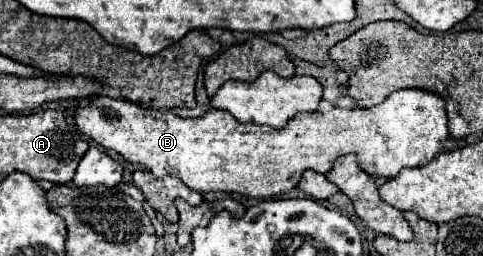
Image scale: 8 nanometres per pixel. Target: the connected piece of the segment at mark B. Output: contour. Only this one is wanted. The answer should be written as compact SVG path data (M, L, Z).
M403 89L393 91L383 103L369 109L341 109L333 107L327 113L297 113L283 129L271 129L269 125L241 123L231 113L209 109L201 117L183 119L169 109L143 109L137 103L129 103L125 99L111 99L107 95L95 95L87 99L87 105L73 111L77 129L93 139L103 149L117 151L129 163L145 165L155 177L179 177L193 191L209 193L209 191L225 191L225 193L241 193L255 199L271 199L293 189L301 175L307 169L327 173L333 161L341 155L353 153L357 157L357 165L365 169L365 173L375 177L395 177L405 167L419 167L429 163L441 153L443 141L449 139L447 129L447 113L445 101L435 93L427 93L421 89Z

